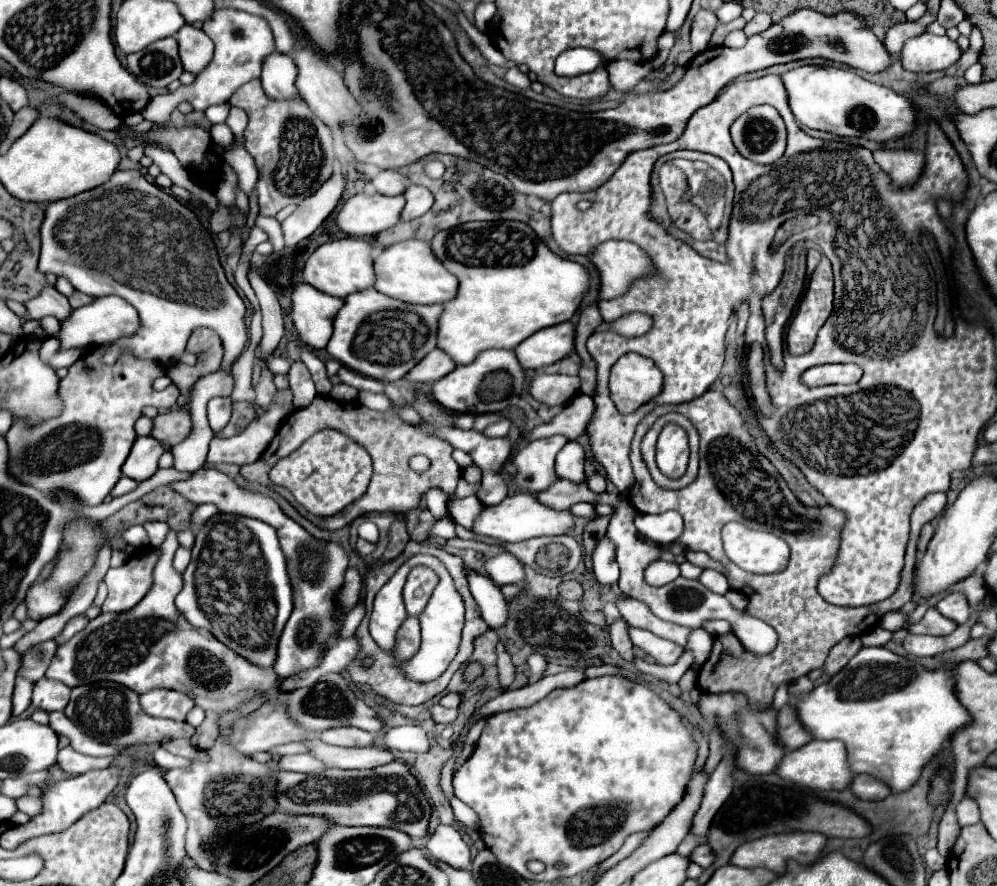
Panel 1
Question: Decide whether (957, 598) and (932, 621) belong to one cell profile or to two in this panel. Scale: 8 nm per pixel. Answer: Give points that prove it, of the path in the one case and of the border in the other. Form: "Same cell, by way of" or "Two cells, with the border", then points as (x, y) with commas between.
Two cells, with the border (936, 607), (937, 610), (943, 616), (945, 616), (945, 618), (948, 618), (949, 620), (954, 620), (958, 625)

